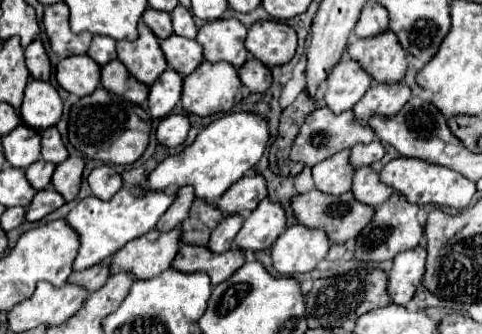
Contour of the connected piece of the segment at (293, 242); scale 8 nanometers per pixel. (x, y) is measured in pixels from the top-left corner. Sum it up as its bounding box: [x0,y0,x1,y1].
[272,224,330,276]

